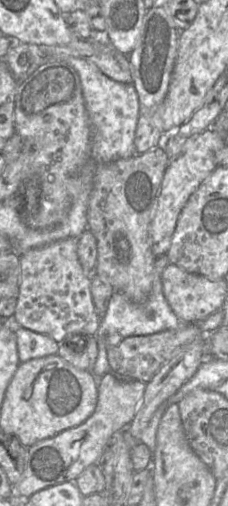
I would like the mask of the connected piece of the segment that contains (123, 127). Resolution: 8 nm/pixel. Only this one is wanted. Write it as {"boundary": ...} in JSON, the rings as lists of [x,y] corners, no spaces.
{"boundary":[[[39,46],[39,49],[45,53],[48,59],[64,60],[79,75],[91,129],[91,158],[97,165],[136,155],[134,138],[139,118],[139,101],[133,84],[120,83],[110,79],[91,61],[69,56],[68,48]]]}

